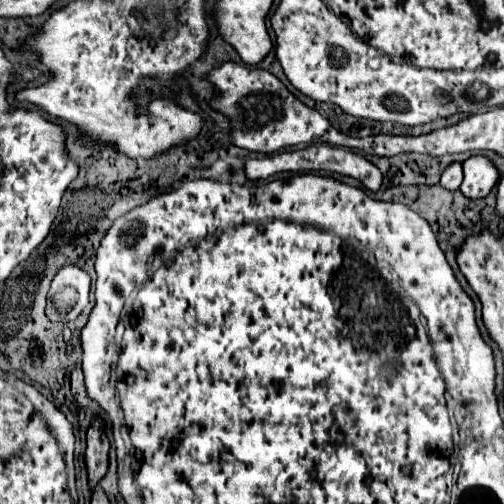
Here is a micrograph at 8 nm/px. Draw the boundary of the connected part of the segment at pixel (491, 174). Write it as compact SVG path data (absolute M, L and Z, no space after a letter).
M472 156L464 164L464 180L460 192L470 200L482 200L488 196L498 180L498 170L486 156Z

